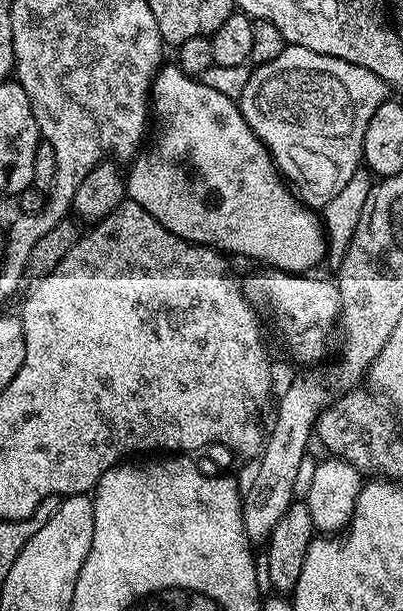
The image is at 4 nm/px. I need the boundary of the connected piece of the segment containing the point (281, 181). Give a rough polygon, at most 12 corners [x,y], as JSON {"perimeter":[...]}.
{"perimeter":[[165,65],[127,195],[278,271],[325,228],[237,99]]}

